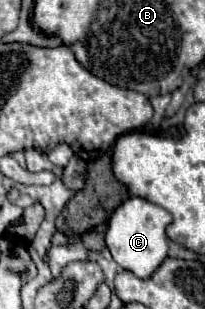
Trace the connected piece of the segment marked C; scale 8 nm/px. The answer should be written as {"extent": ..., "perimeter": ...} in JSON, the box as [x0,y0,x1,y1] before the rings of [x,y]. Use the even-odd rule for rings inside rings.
{"extent":[105,197,171,279],"perimeter":[[[131,197],[125,203],[121,203],[109,219],[109,229],[105,235],[107,249],[123,269],[135,273],[139,279],[147,279],[149,275],[153,275],[153,271],[157,271],[157,267],[167,257],[169,237],[165,229],[169,225],[171,225],[171,215],[165,209],[153,205],[147,199]]]}

